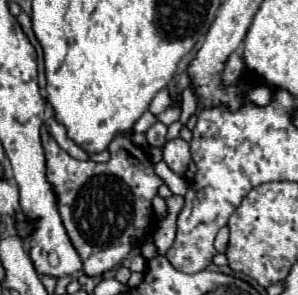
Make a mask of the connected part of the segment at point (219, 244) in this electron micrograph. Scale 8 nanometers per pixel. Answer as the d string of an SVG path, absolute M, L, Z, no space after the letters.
M224 226L218 231L214 242L214 247L217 250L217 252L225 253L225 248L228 245L229 241L229 235L230 232L228 226Z

